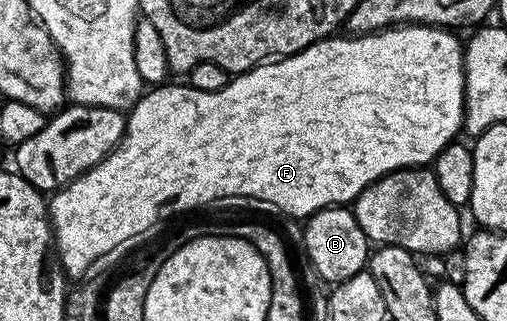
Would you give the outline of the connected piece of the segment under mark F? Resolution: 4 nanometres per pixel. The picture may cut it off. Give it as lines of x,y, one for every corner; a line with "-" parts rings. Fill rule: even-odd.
399,26
375,34
341,36
342,38
331,36
313,42
300,52
267,61
263,65
255,66
253,70
231,77
230,83
220,88
220,92
200,92
188,84
163,84
147,89
129,111
126,131
118,141
118,147
100,164
96,164
78,178
73,178
62,189
53,191
49,199
50,225
56,243
56,253
67,279
81,279
87,273
85,270
97,258
112,253
121,242
152,229
161,218
178,214
181,210
194,210
197,206
206,206
209,202
220,201
221,198
255,198
258,202
271,202
276,209
283,210
299,220
305,220
317,210
342,208
353,203
354,199
360,196
360,192
364,192
364,188
368,188
393,170
429,167
438,157
438,153
459,137
458,130
460,134
466,116
466,59
463,43
460,38
458,42
454,34
457,33
441,26

